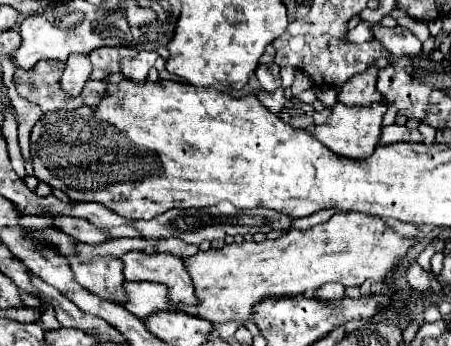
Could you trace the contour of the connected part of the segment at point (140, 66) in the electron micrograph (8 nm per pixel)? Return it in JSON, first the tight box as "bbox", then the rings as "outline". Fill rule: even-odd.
{"bbox":[121,52,157,82],"outline":[[[139,52],[135,58],[125,58],[121,62],[121,74],[133,82],[145,80],[155,60],[157,60],[157,52]]]}

